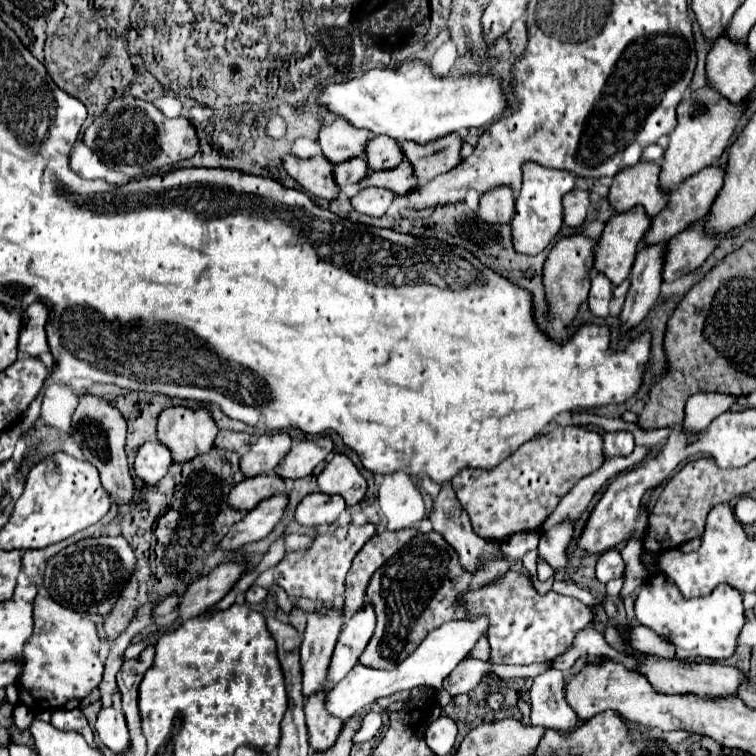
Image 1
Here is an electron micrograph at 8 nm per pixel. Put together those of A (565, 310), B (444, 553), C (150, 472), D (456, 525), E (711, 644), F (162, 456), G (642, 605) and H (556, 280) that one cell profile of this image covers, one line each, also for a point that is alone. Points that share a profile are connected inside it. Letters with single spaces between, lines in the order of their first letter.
A H
B
C F
D
E G

